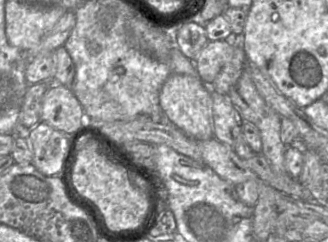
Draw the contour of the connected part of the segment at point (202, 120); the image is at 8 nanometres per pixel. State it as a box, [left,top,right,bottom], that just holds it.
[159,74,213,140]

